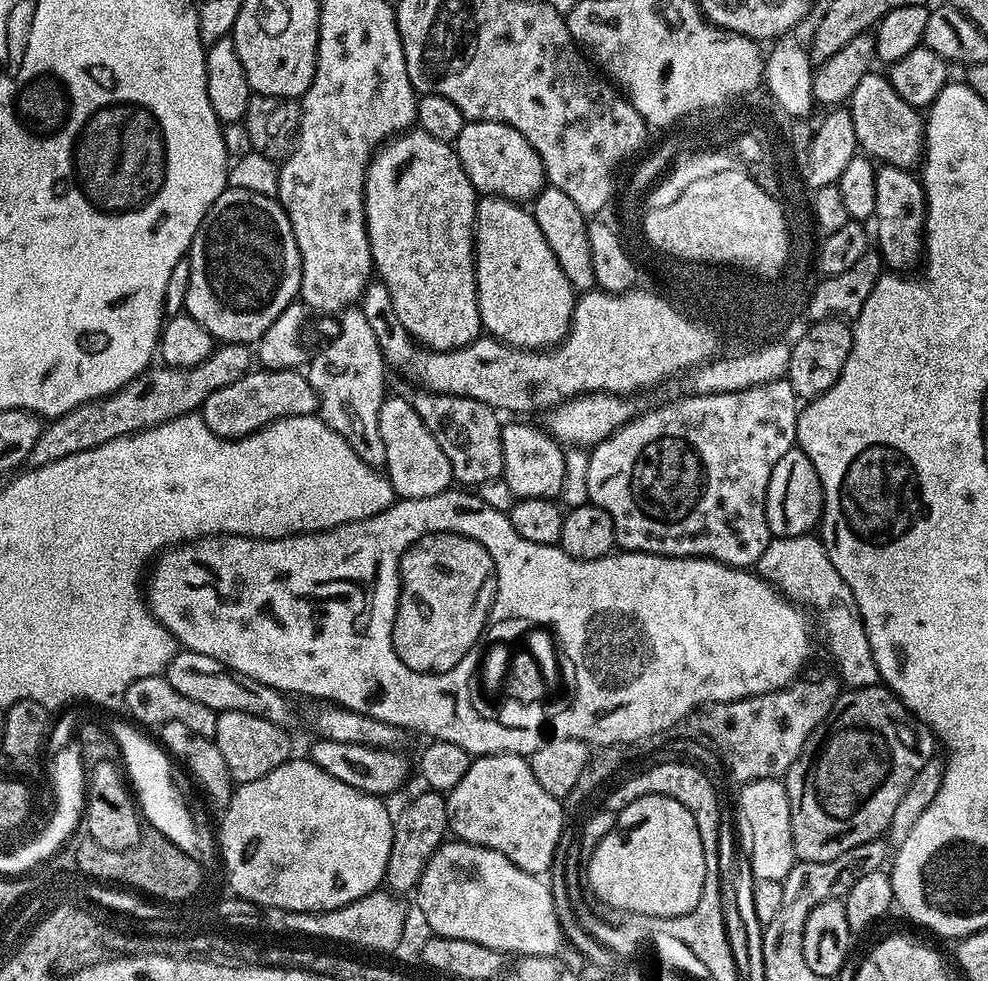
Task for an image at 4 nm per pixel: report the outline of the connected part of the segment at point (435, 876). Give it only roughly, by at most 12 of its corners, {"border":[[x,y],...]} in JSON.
{"border":[[449,839],[414,904],[437,936],[555,956],[539,875]]}

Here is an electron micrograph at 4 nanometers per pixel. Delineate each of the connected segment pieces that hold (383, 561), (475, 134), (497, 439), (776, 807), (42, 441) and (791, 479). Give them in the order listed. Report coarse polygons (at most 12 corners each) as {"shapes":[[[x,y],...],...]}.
{"shapes":[[[471,491],[161,552],[181,649],[473,757],[788,687],[755,571]],[[469,120],[454,141],[481,197],[531,202],[545,187],[530,142]],[[411,397],[453,481],[504,474],[501,413],[474,398]],[[750,780],[738,816],[756,880],[797,863],[788,791]],[[246,344],[139,372],[45,423],[27,467],[203,409],[253,371]],[[793,446],[770,474],[773,537],[806,536],[824,510],[814,462]]]}

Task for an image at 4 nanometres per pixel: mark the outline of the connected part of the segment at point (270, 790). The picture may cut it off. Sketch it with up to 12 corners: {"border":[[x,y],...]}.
{"border":[[290,758],[233,791],[226,884],[329,912],[384,884],[383,799]]}

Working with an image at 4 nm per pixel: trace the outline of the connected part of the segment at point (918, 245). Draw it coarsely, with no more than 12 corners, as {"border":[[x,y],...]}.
{"border":[[877,167],[874,244],[892,270],[924,250],[924,186],[915,171]]}

